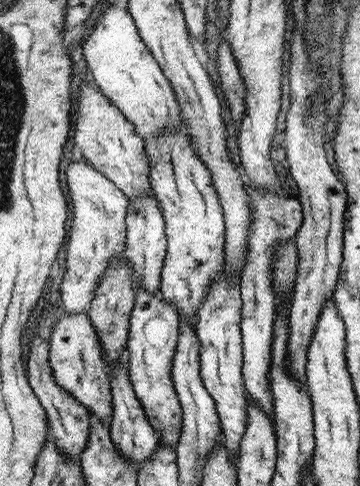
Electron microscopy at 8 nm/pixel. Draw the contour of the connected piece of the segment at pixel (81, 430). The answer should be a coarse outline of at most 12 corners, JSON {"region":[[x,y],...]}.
{"region":[[42,322],[30,342],[30,386],[46,409],[49,436],[79,460],[90,413],[54,379]]}

